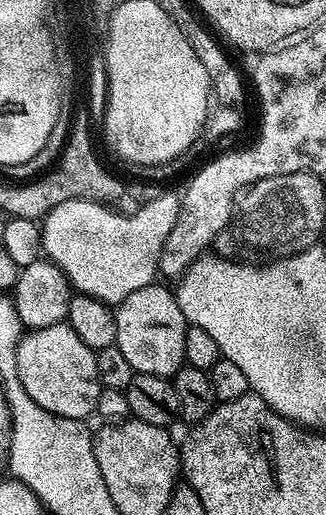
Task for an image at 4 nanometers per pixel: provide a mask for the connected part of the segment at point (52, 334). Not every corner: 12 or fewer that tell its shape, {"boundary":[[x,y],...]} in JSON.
{"boundary":[[66,321],[24,333],[17,376],[41,408],[87,420],[95,351]]}

